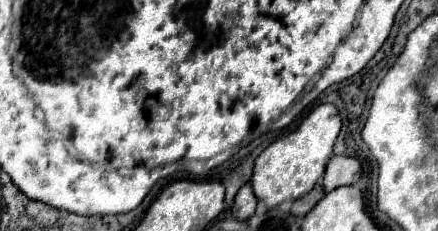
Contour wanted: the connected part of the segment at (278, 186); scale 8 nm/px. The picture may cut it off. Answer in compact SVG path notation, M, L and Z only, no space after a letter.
M319 105L315 107L309 117L303 119L299 129L291 131L289 135L273 141L257 159L253 167L251 187L259 201L267 205L267 209L273 209L281 205L283 201L295 201L309 193L313 185L321 179L325 173L325 165L331 159L333 143L341 131L341 117L335 105Z

